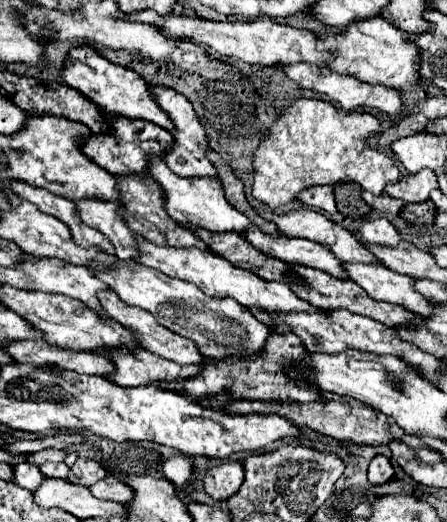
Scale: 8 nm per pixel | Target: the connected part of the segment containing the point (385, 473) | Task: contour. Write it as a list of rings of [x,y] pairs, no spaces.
[[[375,455],[369,463],[369,471],[367,471],[367,477],[373,485],[383,485],[387,483],[391,477],[393,477],[393,467],[389,463],[389,459],[385,459],[383,455]]]

